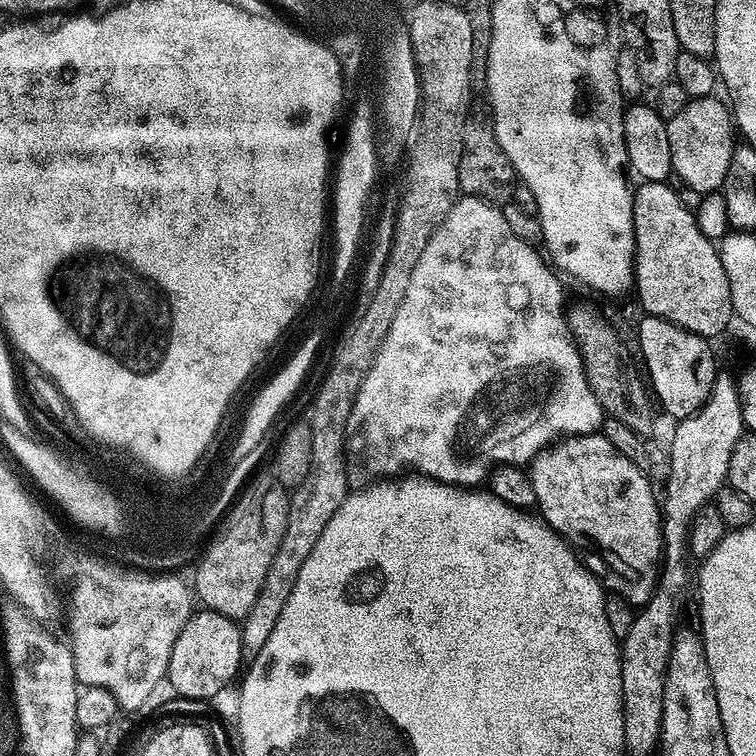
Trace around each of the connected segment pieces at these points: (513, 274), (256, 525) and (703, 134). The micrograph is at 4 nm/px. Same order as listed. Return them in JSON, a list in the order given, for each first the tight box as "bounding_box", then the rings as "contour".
[{"bounding_box":[352,195,606,486],"contour":[[[465,195],[457,199],[448,217],[440,223],[438,230],[430,238],[430,242],[426,242],[426,250],[422,250],[422,254],[417,258],[418,266],[414,266],[414,274],[410,274],[410,287],[406,290],[406,298],[402,298],[402,306],[398,306],[394,322],[390,322],[390,330],[358,390],[352,407],[352,420],[360,420],[360,432],[364,435],[364,456],[368,459],[368,468],[380,475],[377,477],[396,478],[409,472],[437,480],[440,484],[474,486],[470,484],[480,484],[483,480],[485,483],[497,466],[527,465],[561,438],[588,436],[591,432],[601,431],[606,413],[594,396],[594,390],[590,388],[583,358],[580,356],[580,347],[568,329],[564,288],[559,280],[561,277],[549,267],[545,257],[541,253],[540,257],[536,251],[533,245],[522,242],[522,238],[515,236],[514,230],[510,230],[510,222],[506,222],[503,211],[497,205],[480,200],[477,196]]]},{"bounding_box":[194,475,289,622],"contour":[[[275,475],[256,476],[243,485],[199,557],[194,596],[199,603],[200,600],[204,603],[201,605],[207,611],[229,616],[237,622],[243,621],[250,606],[257,601],[266,582],[266,574],[270,574],[270,564],[282,546],[289,503],[289,489]]]},{"bounding_box":[667,95,738,194],"contour":[[[715,95],[689,99],[682,114],[667,121],[675,179],[680,179],[697,194],[719,193],[723,189],[732,163],[732,153],[738,145],[738,129],[732,109],[723,99],[716,99]]]}]

